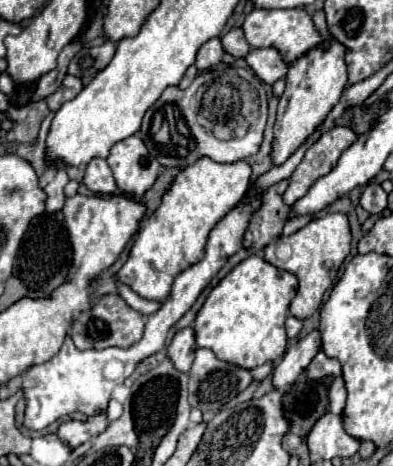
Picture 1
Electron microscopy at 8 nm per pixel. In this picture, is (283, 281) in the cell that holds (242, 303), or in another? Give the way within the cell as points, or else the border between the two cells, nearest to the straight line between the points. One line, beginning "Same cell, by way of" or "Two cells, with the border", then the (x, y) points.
Same cell, by way of (245, 305), (256, 296)

